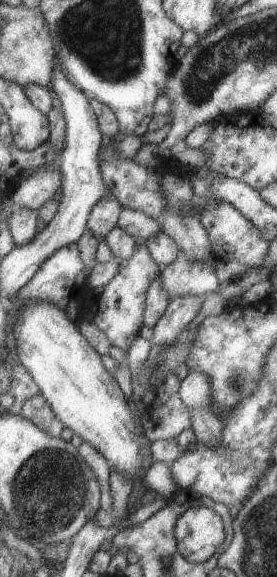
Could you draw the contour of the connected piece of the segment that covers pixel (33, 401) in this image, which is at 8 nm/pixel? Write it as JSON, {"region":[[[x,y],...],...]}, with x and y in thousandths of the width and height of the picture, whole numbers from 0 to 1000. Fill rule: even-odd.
{"region":[[[148,683],[101,688],[79,698],[72,719],[181,756],[213,759],[213,752],[231,740]]]}

